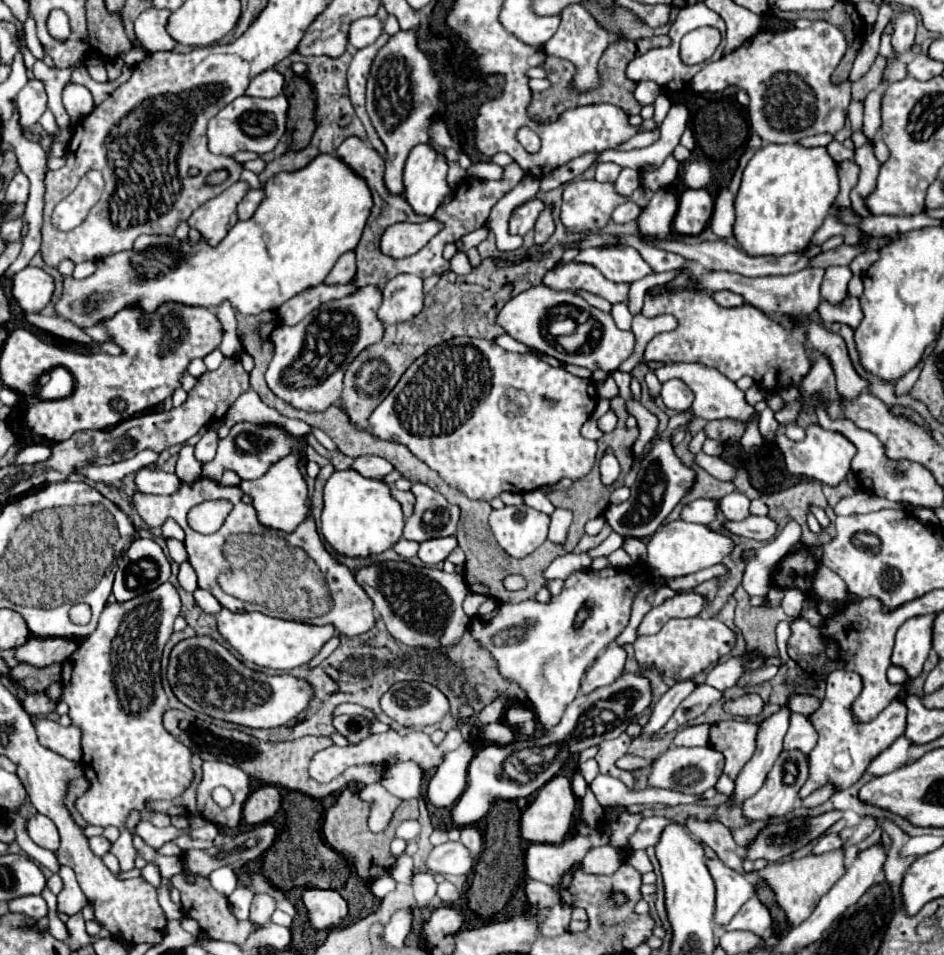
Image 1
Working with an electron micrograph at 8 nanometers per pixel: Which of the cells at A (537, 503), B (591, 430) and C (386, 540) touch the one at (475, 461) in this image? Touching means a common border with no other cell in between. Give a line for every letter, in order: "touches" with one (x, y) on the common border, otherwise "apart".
A: touches (532, 490)
B: touches (580, 431)
C: apart

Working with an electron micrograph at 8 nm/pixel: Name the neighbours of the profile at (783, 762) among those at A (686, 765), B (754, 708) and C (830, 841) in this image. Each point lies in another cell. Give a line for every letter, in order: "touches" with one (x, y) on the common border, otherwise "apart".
A: apart
B: apart
C: apart

